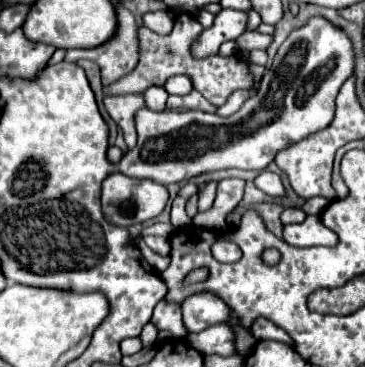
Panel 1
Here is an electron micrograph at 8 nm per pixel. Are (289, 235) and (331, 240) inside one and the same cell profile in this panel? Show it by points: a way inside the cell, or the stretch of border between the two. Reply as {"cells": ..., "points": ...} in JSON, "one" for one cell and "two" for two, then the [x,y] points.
{"cells":"one","points":[[298,229]]}

